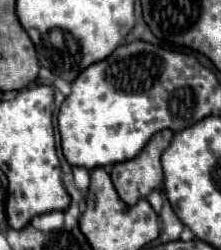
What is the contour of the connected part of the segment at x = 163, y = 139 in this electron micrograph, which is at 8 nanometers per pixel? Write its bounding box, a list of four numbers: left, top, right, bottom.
[110,129,174,205]

